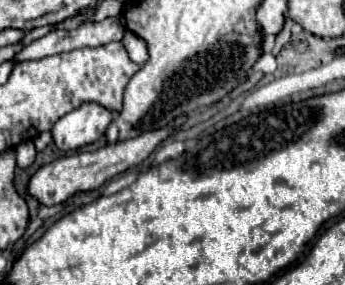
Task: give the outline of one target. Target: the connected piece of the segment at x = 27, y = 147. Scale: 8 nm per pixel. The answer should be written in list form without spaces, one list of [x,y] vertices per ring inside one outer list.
[[[31,139],[21,141],[17,145],[17,165],[19,167],[29,167],[35,161],[35,155],[37,155],[37,149],[35,149],[35,143]]]

